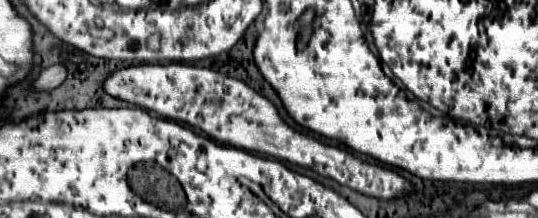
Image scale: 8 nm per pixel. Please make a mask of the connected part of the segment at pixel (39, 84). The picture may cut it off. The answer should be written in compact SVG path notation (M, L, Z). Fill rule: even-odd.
M56 64L56 66L50 66L46 70L40 72L40 76L32 82L32 90L34 92L48 92L48 90L54 90L58 88L66 78L66 68Z

